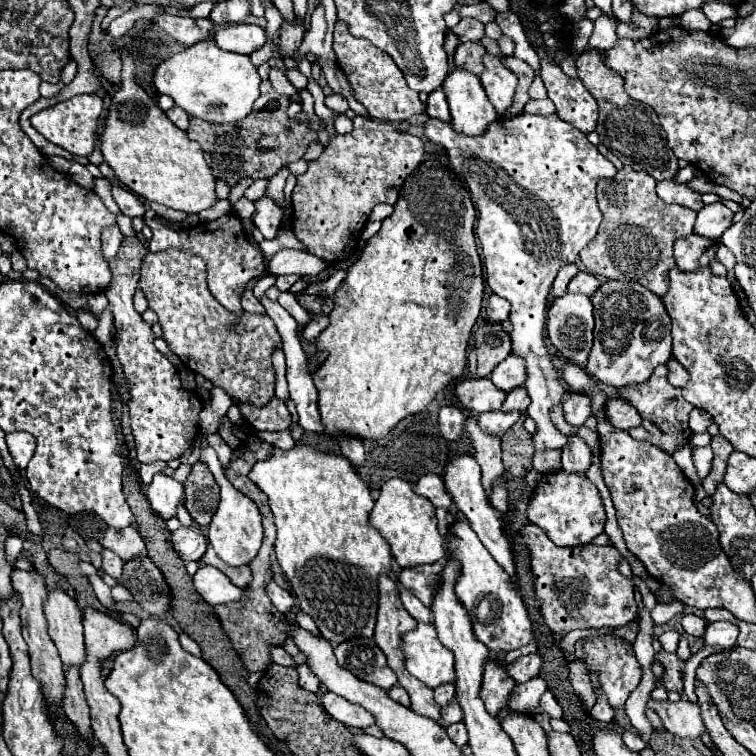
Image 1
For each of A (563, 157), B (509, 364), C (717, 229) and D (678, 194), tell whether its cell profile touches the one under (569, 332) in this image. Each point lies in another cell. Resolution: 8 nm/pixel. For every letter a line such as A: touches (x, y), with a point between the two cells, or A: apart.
A: touches (545, 318)
B: apart
C: apart
D: apart

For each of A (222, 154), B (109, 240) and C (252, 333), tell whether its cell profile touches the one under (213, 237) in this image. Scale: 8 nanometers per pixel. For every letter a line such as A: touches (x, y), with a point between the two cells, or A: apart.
A: apart
B: apart
C: touches (206, 276)

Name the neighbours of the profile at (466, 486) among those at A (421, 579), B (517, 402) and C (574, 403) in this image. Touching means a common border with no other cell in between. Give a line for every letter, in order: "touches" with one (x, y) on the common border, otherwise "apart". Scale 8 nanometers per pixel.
A: apart
B: apart
C: apart

